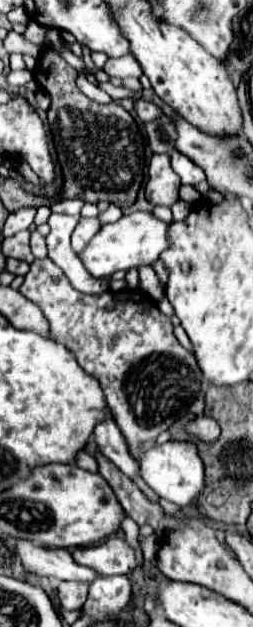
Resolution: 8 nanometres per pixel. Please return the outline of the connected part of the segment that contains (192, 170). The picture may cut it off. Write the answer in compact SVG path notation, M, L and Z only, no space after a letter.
M174 151L170 155L170 159L172 159L172 169L182 179L182 185L198 185L200 181L206 179L204 177L204 171L198 165L194 165L188 157L184 157L182 153Z

